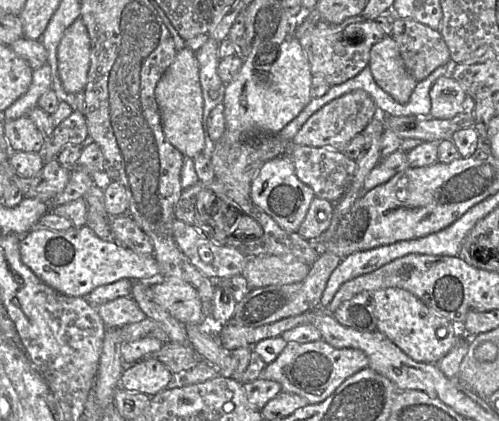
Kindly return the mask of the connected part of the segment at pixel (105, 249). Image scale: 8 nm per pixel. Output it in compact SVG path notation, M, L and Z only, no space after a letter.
M86 226L68 230L30 230L20 241L23 263L47 285L62 294L86 298L95 288L121 279L163 280L154 255L140 254L115 240L105 241Z

